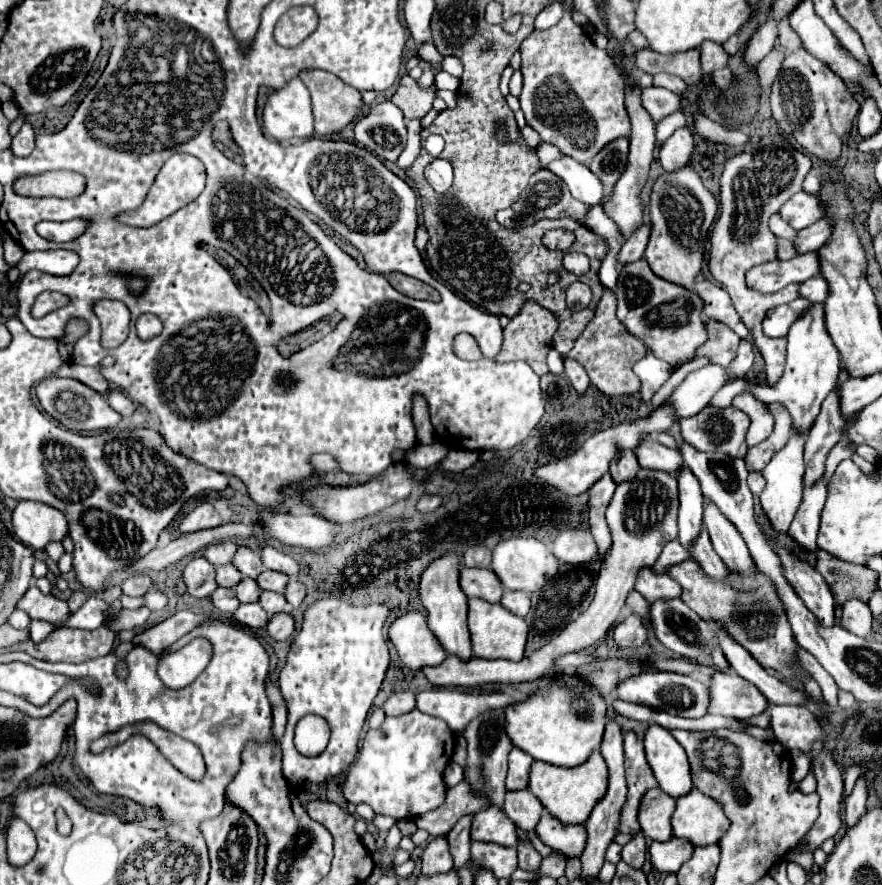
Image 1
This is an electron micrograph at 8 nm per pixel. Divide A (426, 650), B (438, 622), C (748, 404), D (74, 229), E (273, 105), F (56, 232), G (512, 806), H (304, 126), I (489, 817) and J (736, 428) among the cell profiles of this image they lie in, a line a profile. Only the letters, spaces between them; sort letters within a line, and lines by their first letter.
A
B
C
D F
E H
G
I
J

